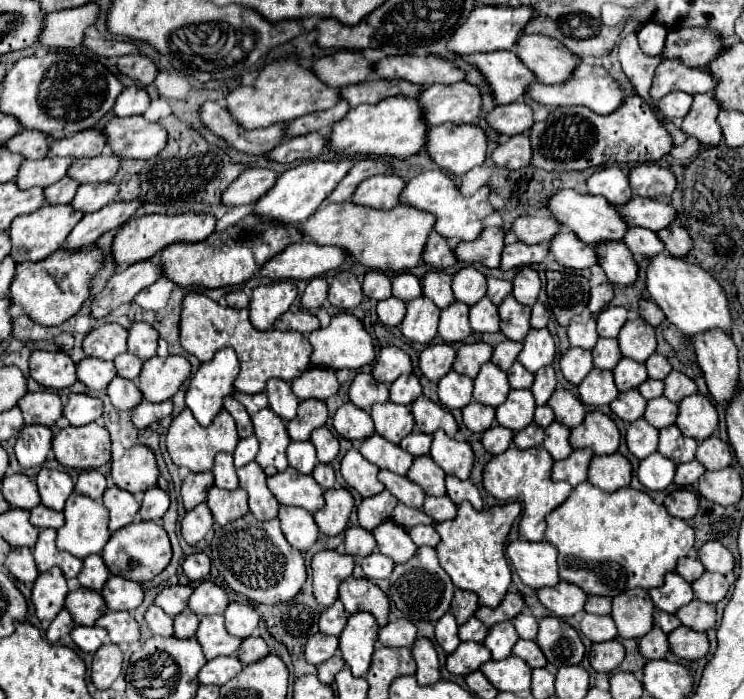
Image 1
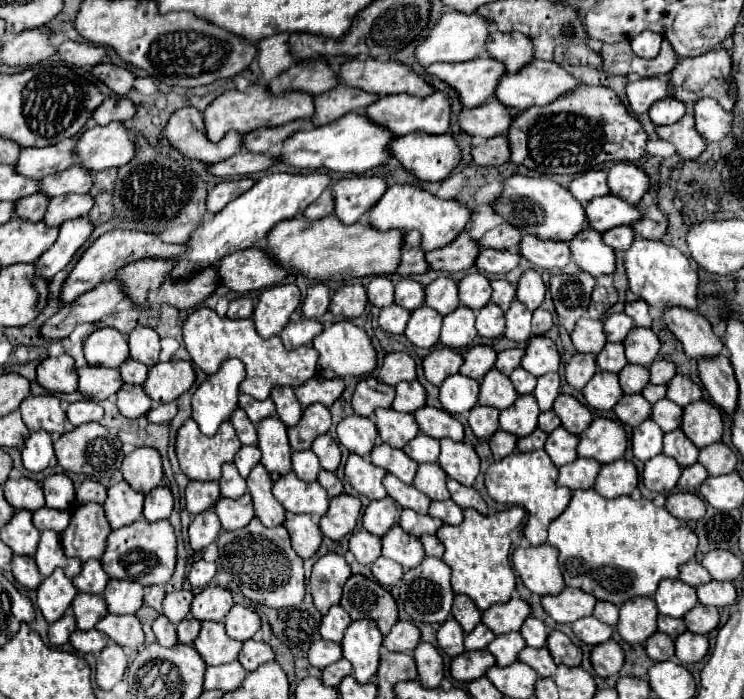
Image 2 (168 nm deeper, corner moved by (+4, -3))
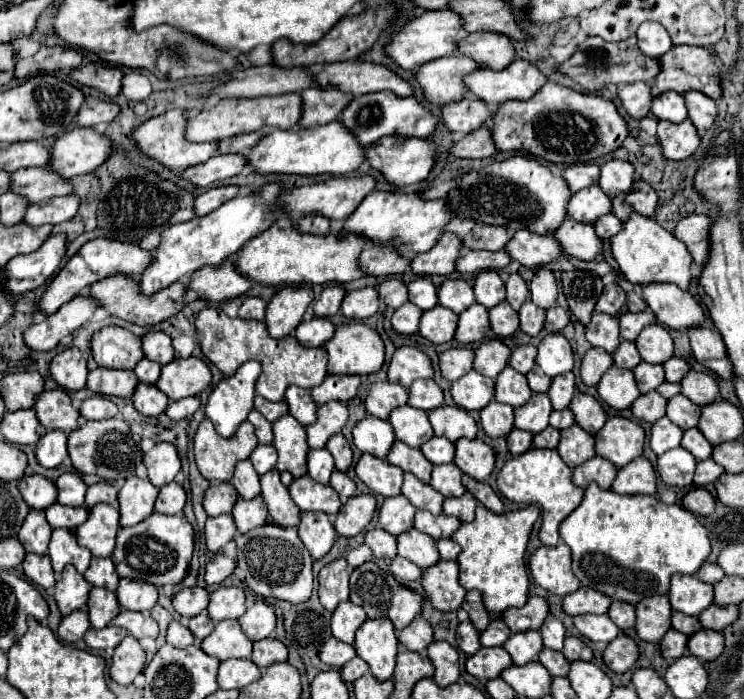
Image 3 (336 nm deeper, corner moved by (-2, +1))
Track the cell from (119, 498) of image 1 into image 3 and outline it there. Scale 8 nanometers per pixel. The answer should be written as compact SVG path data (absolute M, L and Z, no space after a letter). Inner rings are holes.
M139 476L127 478L117 496L121 526L135 526L147 516L151 516L155 498L157 498L157 488L147 478Z

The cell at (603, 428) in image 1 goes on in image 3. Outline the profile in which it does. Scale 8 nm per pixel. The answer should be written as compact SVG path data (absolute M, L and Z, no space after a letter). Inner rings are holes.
M613 416L605 426L595 434L595 452L597 456L613 462L617 468L629 464L643 452L645 432L643 428L621 416Z

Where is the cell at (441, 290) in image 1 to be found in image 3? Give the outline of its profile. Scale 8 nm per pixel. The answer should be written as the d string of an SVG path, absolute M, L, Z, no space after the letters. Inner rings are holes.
M449 278L439 286L439 304L453 310L455 314L463 312L475 302L473 284L461 278Z

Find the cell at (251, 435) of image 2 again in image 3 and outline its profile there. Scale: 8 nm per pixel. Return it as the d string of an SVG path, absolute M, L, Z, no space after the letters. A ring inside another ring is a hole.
M251 410L249 422L255 426L255 436L259 444L271 444L273 442L273 432L271 432L271 422L267 422L257 410Z

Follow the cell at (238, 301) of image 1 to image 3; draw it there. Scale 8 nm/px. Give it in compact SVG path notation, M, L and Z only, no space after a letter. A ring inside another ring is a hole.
M249 296L241 308L239 308L239 316L241 318L253 318L253 320L263 320L265 318L265 308L267 304L261 298L253 298Z

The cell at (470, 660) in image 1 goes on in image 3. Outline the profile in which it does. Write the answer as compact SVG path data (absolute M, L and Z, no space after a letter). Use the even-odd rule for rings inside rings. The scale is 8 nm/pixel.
M501 646L479 648L479 652L469 656L467 662L465 662L465 670L479 680L497 678L507 666L511 666L511 656Z

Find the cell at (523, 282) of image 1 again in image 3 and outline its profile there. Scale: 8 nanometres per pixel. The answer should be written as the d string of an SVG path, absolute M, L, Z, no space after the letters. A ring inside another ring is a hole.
M537 268L535 276L529 284L529 292L531 292L531 300L535 306L539 308L551 308L555 306L557 300L557 280L553 276L551 270L547 268Z

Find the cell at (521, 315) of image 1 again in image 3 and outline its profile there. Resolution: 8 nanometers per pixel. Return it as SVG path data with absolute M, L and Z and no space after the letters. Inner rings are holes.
M525 300L525 304L519 310L519 320L521 320L521 330L529 336L537 336L543 328L543 320L545 320L545 310L537 308L531 300Z

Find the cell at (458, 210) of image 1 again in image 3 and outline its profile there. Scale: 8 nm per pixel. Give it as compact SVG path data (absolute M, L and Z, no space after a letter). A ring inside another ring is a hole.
M371 192L361 204L359 208L353 212L353 216L349 216L349 220L343 226L343 234L353 232L353 234L365 234L371 240L379 240L379 242L389 242L393 240L393 244L401 250L399 254L405 256L413 256L419 252L429 252L439 236L443 234L443 226L449 224L449 220L455 216L455 212L449 208L449 200L425 200L419 194L409 194L409 192Z

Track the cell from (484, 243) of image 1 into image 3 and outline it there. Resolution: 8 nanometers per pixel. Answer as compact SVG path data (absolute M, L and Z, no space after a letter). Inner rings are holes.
M445 232L441 240L431 248L431 252L417 254L411 260L411 270L417 276L451 274L455 272L455 262L457 256L461 254L463 254L463 240L453 232Z

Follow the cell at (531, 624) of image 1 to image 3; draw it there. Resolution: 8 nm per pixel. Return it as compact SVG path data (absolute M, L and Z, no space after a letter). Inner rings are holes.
M547 616L543 626L539 628L541 638L543 638L543 646L551 648L551 650L561 650L563 648L563 640L565 640L565 628L561 624L561 620Z

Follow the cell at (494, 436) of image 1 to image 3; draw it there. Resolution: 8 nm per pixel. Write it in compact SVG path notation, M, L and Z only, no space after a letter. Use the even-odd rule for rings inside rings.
M513 428L513 430L507 434L507 448L509 448L509 452L511 452L513 456L519 456L519 454L523 454L525 450L531 448L531 440L533 440L533 434L531 434L531 432Z

